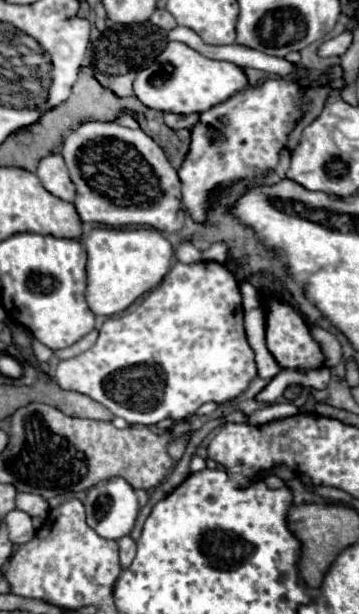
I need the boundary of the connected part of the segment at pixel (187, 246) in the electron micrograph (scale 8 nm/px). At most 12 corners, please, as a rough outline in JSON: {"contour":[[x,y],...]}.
{"contour":[[189,241],[181,243],[175,255],[181,263],[197,263],[201,251]]}

